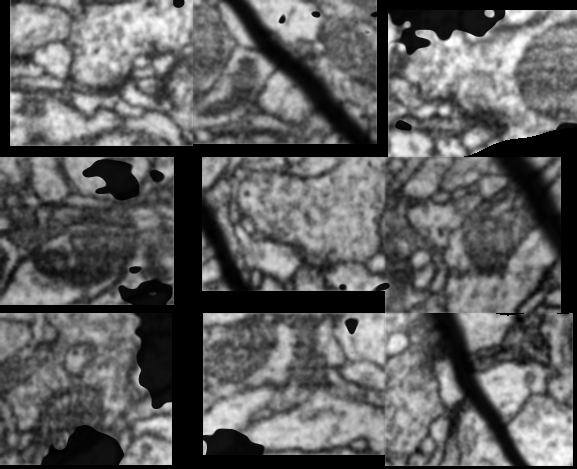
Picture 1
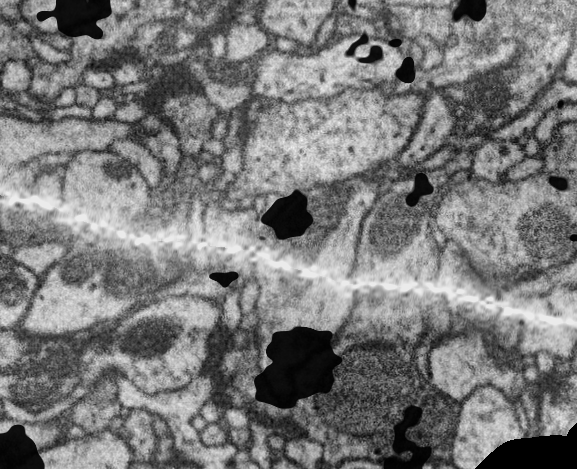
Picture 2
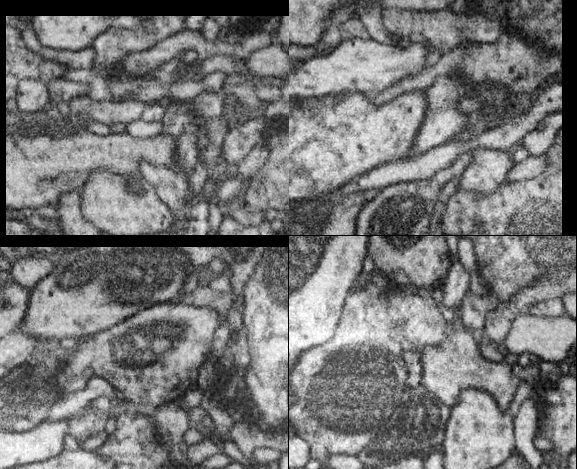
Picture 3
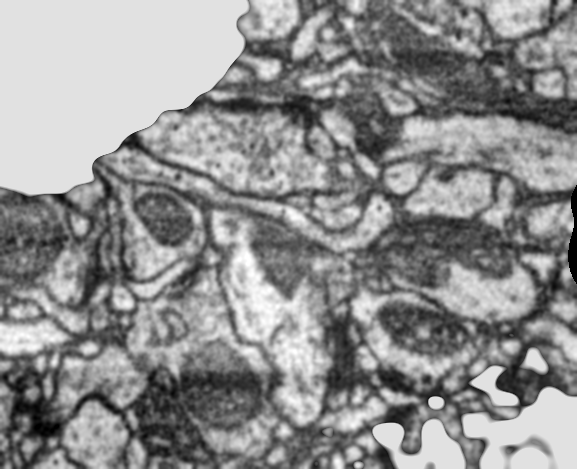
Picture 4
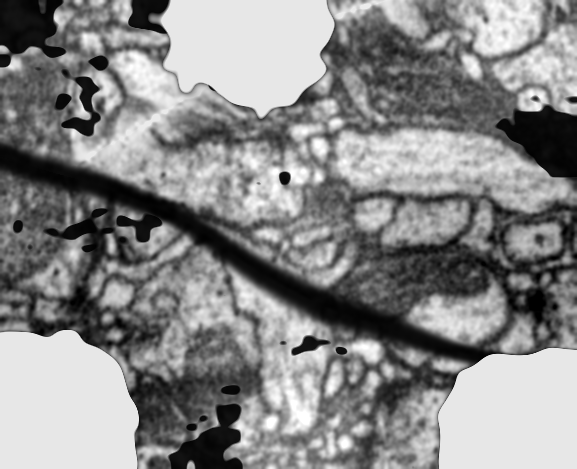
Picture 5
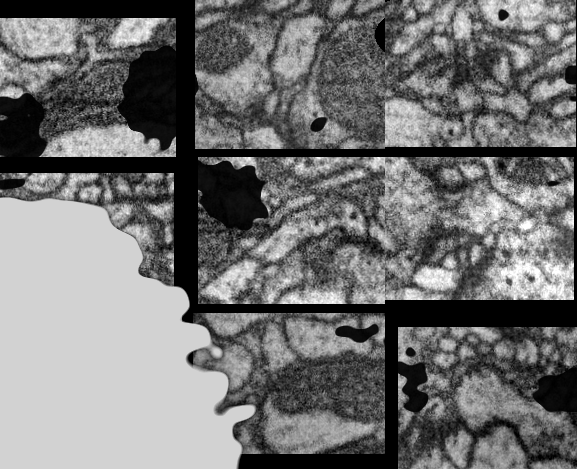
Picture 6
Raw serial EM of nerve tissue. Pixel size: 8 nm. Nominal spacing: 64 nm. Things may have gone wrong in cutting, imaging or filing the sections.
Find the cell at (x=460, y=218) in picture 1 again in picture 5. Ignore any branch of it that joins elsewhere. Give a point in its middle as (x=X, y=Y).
(x=320, y=257)

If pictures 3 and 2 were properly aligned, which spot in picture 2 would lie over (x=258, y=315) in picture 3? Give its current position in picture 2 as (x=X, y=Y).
(x=270, y=304)

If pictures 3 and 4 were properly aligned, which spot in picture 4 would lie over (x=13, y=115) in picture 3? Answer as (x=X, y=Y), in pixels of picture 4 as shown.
(x=568, y=99)

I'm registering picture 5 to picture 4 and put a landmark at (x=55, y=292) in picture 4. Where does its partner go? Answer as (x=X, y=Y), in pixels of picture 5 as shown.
(x=49, y=284)

